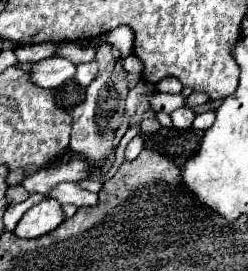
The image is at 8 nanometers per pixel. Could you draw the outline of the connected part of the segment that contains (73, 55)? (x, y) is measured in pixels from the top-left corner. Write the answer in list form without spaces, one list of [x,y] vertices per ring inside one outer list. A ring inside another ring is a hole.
[[[74,42],[62,43],[60,49],[54,56],[64,57],[71,60],[75,65],[91,61],[95,58],[97,47],[88,45],[88,47],[80,47]]]

